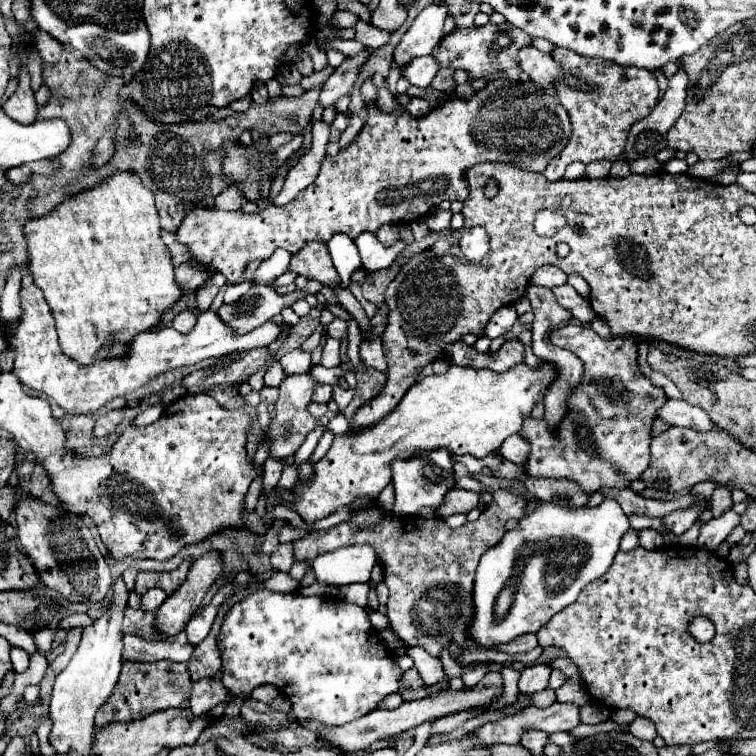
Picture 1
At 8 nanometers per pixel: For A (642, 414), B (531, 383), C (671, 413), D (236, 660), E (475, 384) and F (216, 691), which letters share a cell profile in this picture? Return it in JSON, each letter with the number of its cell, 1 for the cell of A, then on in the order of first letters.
{"A":1,"B":2,"C":3,"D":4,"E":2,"F":5}

